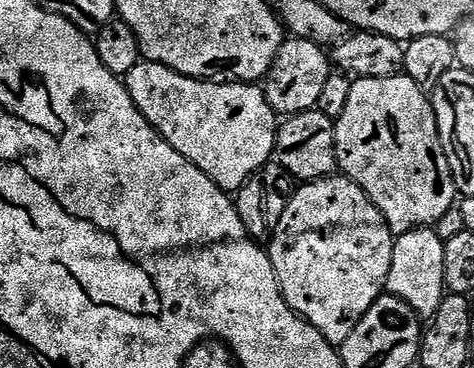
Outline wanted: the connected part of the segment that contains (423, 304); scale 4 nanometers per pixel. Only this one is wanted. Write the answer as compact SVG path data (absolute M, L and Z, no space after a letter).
M435 227L415 228L395 237L390 258L390 274L386 285L391 295L397 296L421 318L438 314L446 295L444 287L444 241L438 238Z

